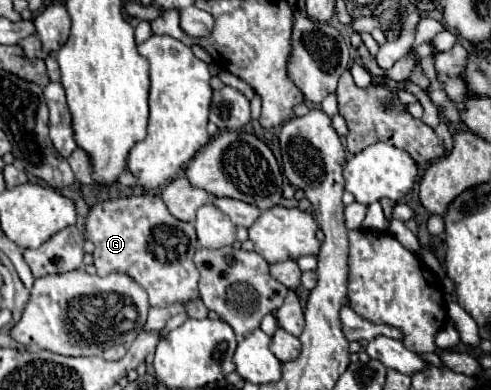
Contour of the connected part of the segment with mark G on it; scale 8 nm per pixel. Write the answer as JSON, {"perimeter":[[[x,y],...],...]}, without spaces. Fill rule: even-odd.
{"perimeter":[[[139,195],[127,199],[111,199],[91,207],[87,215],[87,239],[95,245],[93,259],[97,275],[115,271],[127,273],[143,285],[153,307],[167,307],[177,301],[193,301],[187,305],[187,315],[205,319],[207,307],[199,301],[197,281],[199,271],[193,263],[197,249],[195,227],[185,221],[175,221],[159,195]]]}

